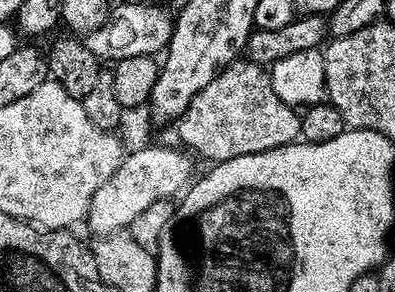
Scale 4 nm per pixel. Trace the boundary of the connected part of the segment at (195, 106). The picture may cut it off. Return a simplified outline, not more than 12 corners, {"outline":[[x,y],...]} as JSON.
{"outline":[[238,59],[176,118],[216,163],[294,144],[301,118]]}

